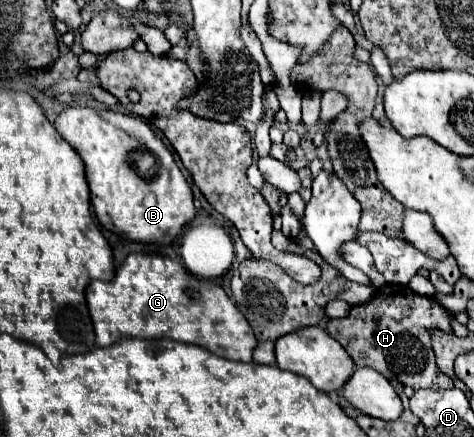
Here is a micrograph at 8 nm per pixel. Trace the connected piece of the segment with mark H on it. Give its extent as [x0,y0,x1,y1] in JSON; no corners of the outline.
[326,284,452,390]

